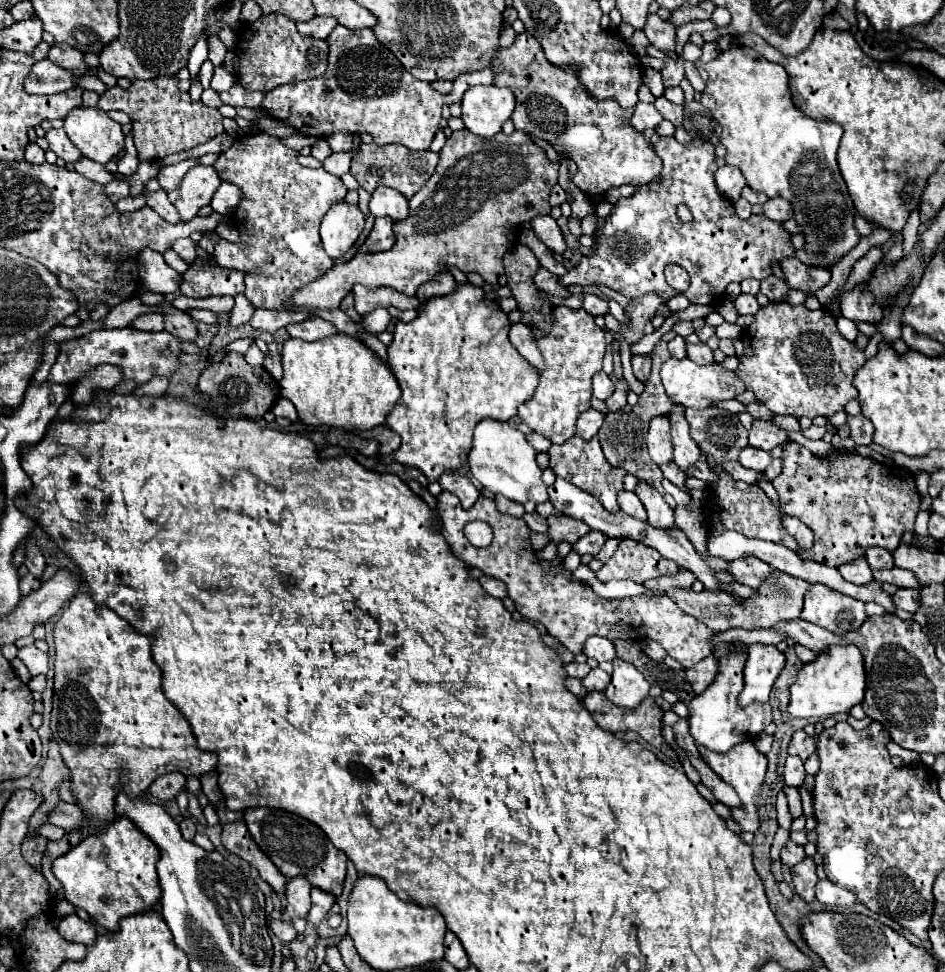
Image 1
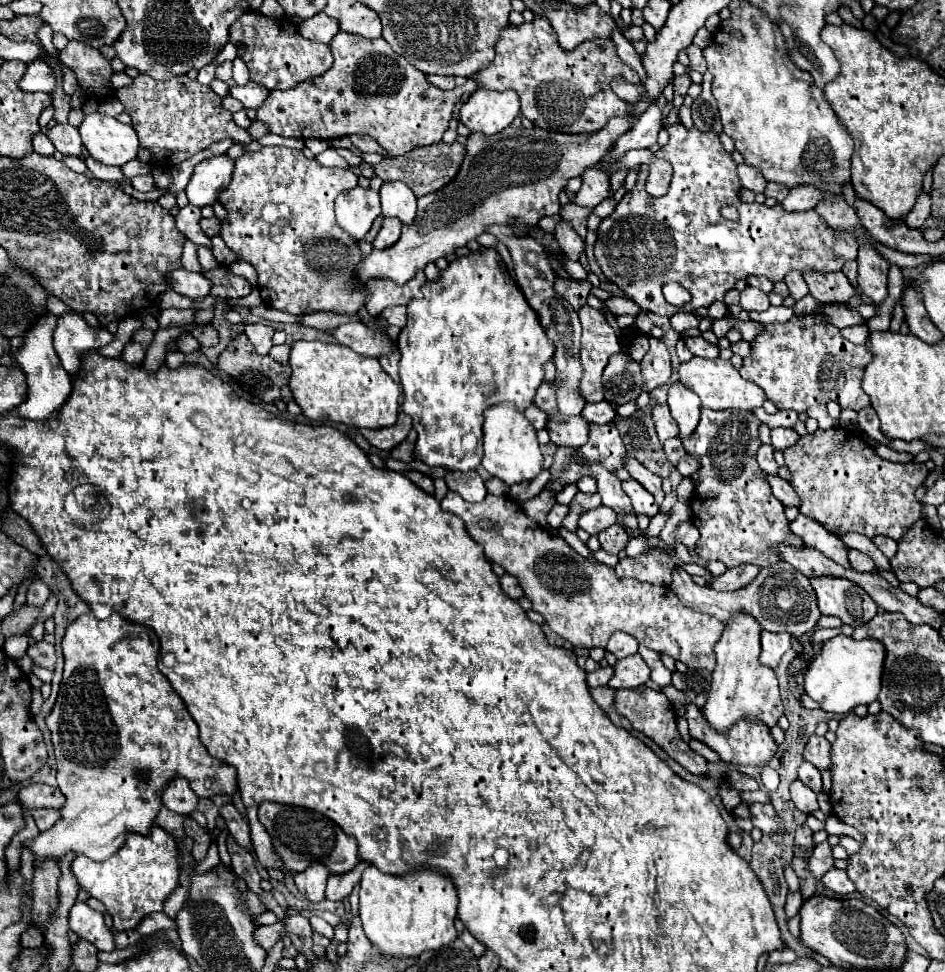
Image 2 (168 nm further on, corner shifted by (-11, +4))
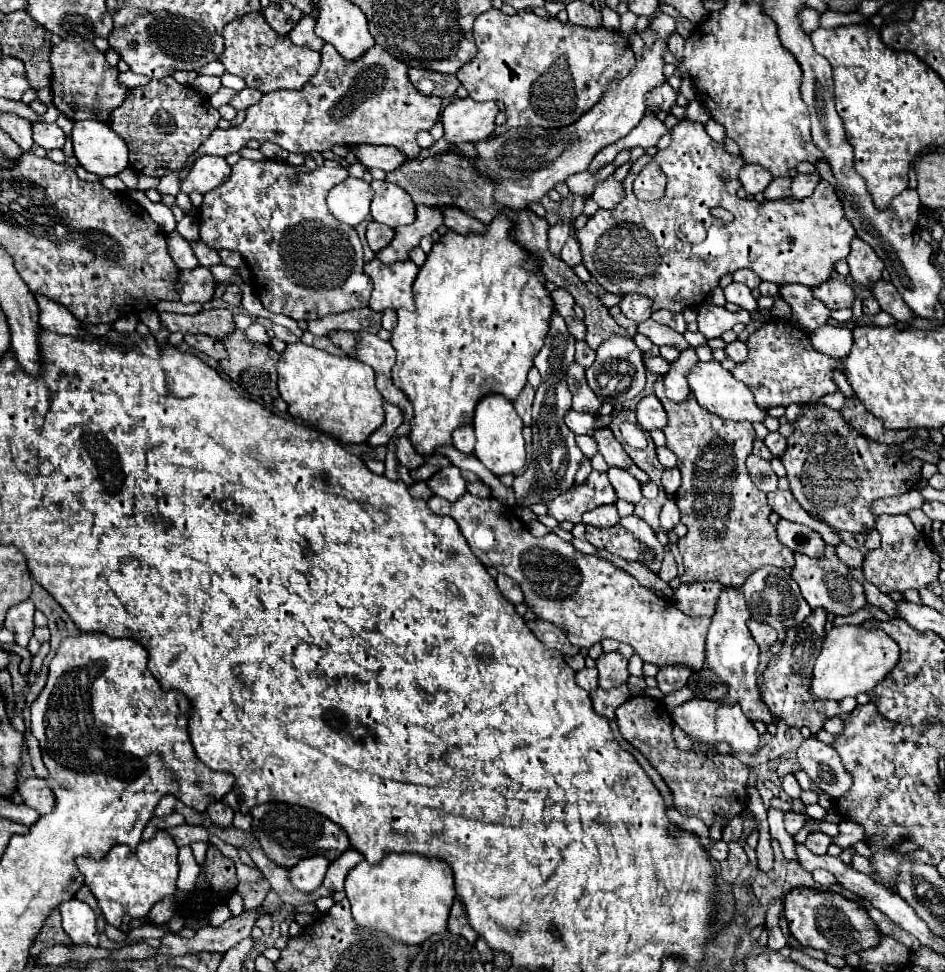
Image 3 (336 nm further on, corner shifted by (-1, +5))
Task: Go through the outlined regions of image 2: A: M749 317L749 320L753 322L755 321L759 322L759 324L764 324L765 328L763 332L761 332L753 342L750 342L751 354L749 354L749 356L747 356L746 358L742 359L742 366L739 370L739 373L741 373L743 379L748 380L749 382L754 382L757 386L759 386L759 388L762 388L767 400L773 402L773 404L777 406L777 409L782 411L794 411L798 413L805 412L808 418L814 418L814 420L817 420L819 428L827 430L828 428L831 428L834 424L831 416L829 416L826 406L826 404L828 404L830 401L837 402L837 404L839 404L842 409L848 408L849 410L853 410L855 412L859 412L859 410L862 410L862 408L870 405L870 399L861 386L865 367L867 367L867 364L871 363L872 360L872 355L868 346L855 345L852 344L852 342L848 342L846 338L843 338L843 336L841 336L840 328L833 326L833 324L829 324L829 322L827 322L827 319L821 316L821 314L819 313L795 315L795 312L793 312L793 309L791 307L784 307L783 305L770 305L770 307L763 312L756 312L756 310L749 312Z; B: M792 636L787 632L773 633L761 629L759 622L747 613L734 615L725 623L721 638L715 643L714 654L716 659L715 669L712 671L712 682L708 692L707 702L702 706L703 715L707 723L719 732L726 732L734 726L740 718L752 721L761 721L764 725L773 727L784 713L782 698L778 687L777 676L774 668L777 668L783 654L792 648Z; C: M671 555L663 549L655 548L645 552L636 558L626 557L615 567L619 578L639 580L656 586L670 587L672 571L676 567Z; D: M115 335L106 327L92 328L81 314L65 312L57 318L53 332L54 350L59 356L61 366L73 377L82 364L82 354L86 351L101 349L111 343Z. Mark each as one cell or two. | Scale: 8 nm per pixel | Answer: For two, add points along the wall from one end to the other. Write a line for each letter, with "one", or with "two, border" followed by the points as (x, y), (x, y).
A: two, border (794, 315), (780, 323), (775, 321), (765, 326)
B: two, border (762, 629), (759, 635), (761, 646), (759, 660), (764, 665), (773, 669)
C: one
D: one

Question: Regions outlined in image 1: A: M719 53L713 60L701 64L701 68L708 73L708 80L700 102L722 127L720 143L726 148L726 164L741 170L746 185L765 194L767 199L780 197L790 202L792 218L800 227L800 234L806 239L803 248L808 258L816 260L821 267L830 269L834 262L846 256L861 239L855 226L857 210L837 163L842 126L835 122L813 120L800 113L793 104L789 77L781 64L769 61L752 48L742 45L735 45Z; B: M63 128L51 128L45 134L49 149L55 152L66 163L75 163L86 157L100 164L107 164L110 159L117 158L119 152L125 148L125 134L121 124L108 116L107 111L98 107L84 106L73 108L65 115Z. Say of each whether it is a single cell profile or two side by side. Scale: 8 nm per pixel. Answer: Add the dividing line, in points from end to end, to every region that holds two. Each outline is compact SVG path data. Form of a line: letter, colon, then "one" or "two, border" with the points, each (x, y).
A: one
B: two, border (63, 128), (66, 136), (85, 156)

